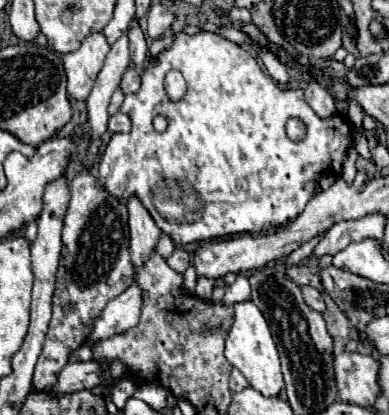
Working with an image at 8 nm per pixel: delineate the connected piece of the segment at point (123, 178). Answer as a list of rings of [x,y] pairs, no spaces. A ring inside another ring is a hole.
[[[199,32],[195,36],[177,34],[173,46],[163,50],[157,58],[159,62],[147,66],[145,74],[141,76],[141,90],[137,94],[127,94],[119,108],[123,114],[131,116],[133,128],[129,134],[111,136],[99,160],[99,184],[121,202],[127,202],[131,194],[137,196],[161,232],[165,232],[175,246],[241,232],[263,234],[269,228],[285,226],[289,220],[301,214],[305,204],[315,194],[327,190],[337,180],[337,170],[341,176],[343,156],[353,146],[351,120],[345,114],[319,118],[305,102],[301,88],[279,88],[279,84],[261,70],[257,60],[245,48],[215,32]],[[169,70],[179,70],[187,78],[187,94],[177,104],[167,100],[163,88],[163,78]],[[157,114],[167,114],[169,118],[169,128],[163,134],[157,134],[151,124],[153,116]],[[293,116],[303,118],[307,124],[307,136],[301,142],[291,142],[285,134],[285,122]],[[177,178],[189,178],[199,198],[203,198],[205,210],[199,222],[171,224],[163,220],[151,204],[151,186],[155,186],[159,180]]]

